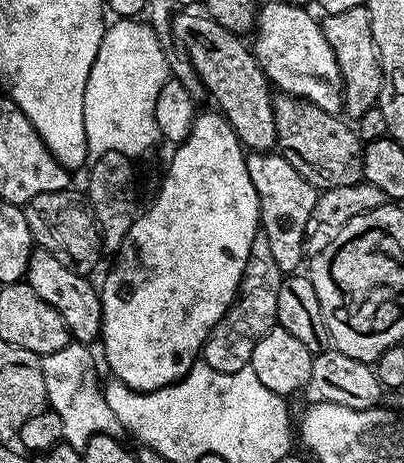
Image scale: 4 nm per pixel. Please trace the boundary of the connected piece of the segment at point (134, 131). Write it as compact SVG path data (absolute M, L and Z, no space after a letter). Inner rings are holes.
M121 17L113 22L106 26L105 35L101 38L99 53L95 57L95 65L91 65L83 97L83 121L89 131L89 153L90 156L96 157L117 152L132 159L139 159L145 151L151 150L159 143L155 125L155 97L159 97L159 89L163 89L167 78L166 72L161 70L165 67L163 49L156 40L156 33L144 21Z

